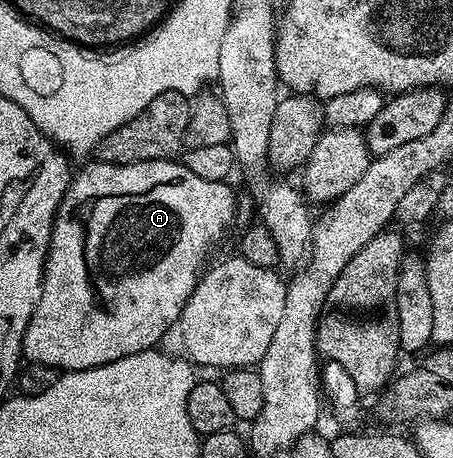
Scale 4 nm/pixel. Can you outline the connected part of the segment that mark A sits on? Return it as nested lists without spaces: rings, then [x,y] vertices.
[[[151,160],[150,162],[134,162],[133,164],[101,164],[91,162],[84,169],[73,175],[70,186],[58,206],[55,218],[52,219],[52,233],[48,257],[44,263],[44,281],[40,287],[40,297],[36,303],[34,314],[26,326],[22,356],[27,363],[54,366],[64,372],[90,370],[103,364],[114,362],[118,358],[126,358],[130,354],[146,352],[157,347],[156,344],[168,331],[173,331],[179,321],[182,310],[196,288],[196,282],[205,267],[204,259],[208,251],[224,236],[224,231],[238,216],[238,199],[232,193],[231,183],[219,180],[206,182],[206,178],[198,178],[198,174],[190,174],[183,162],[171,160]]]

